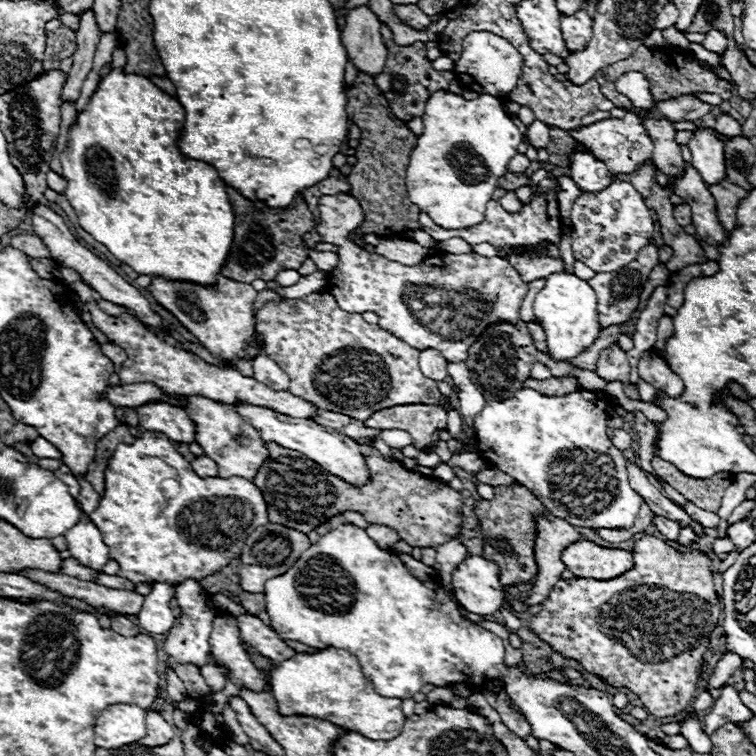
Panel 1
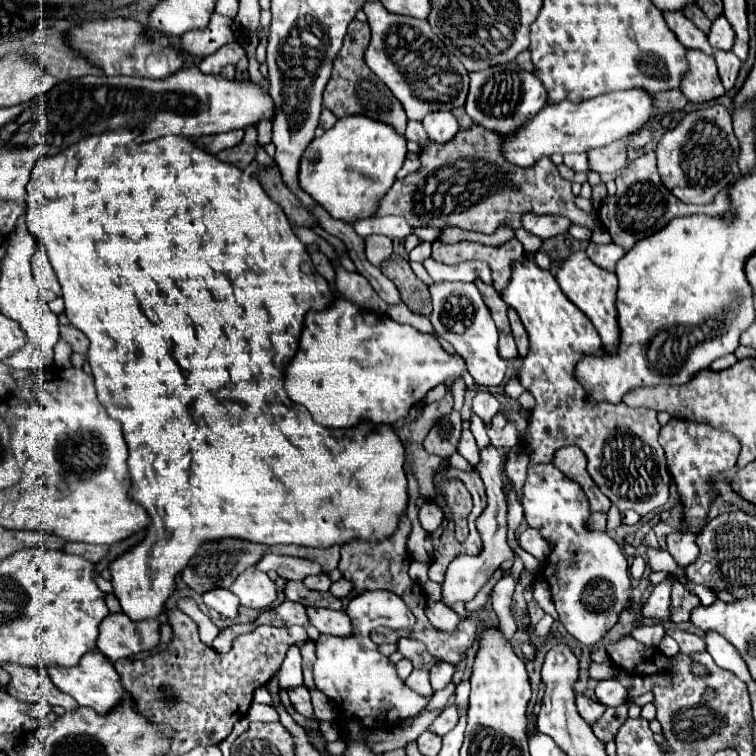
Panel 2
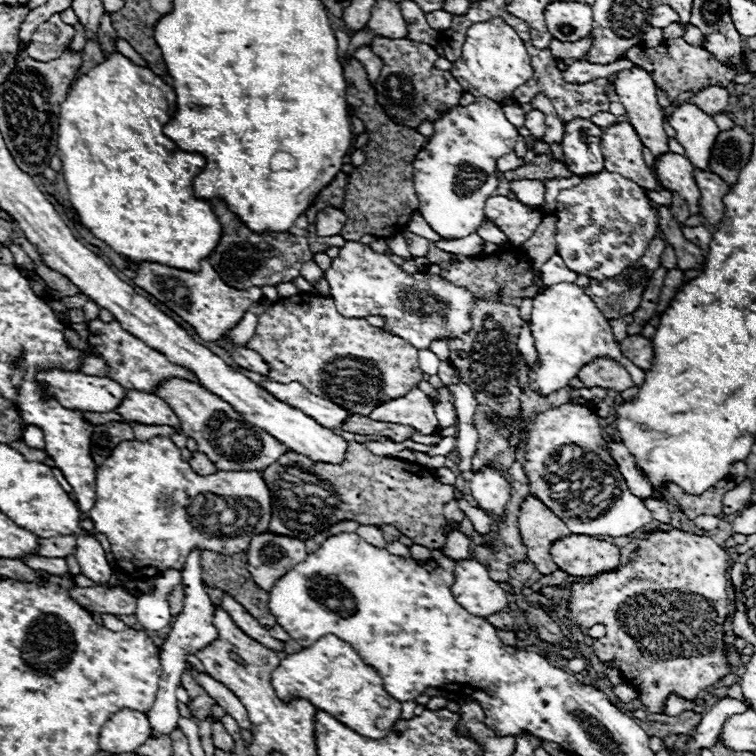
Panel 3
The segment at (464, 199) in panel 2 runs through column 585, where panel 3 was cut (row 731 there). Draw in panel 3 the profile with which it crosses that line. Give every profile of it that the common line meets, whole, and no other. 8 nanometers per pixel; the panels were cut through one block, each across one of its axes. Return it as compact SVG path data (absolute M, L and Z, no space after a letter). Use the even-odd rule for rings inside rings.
M212 722L212 740L214 740L214 744L218 744L224 750L232 752L232 748L234 748L232 736L224 730L224 726L220 722Z

